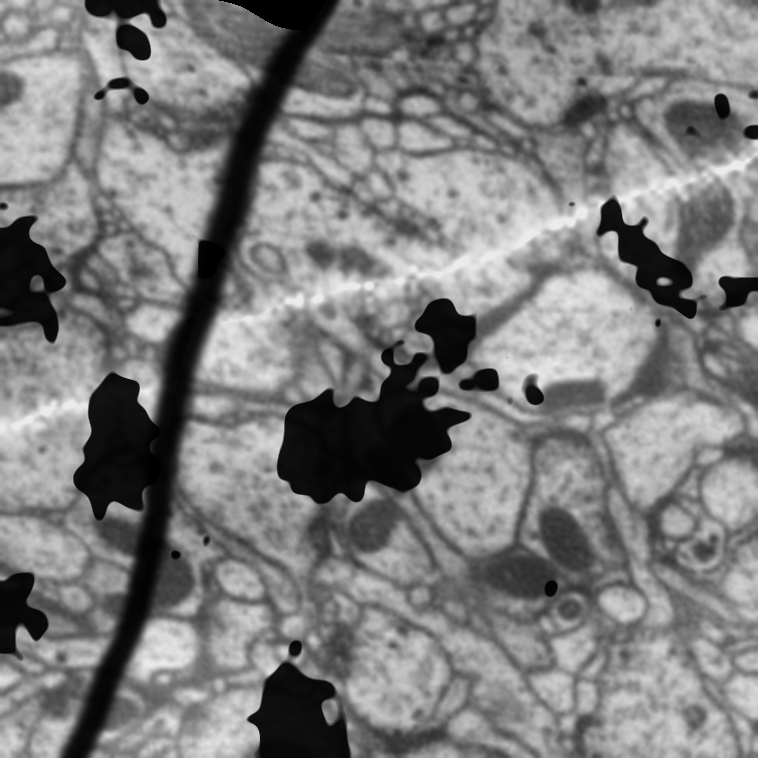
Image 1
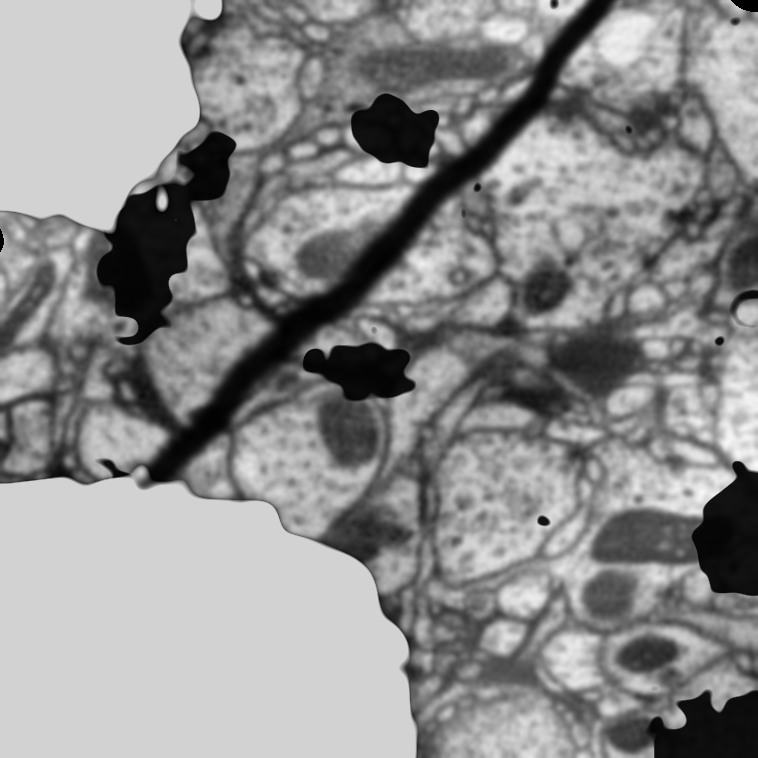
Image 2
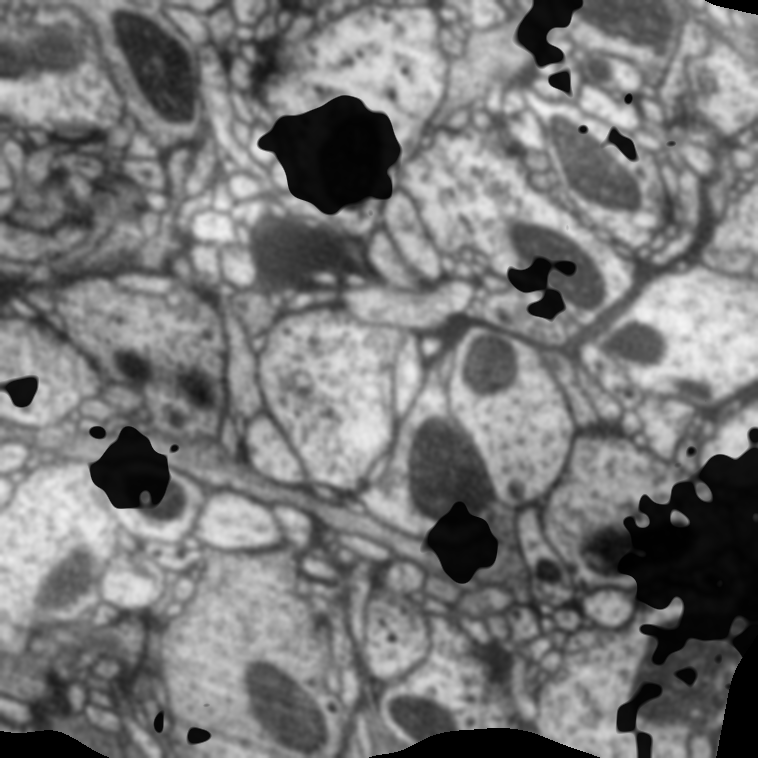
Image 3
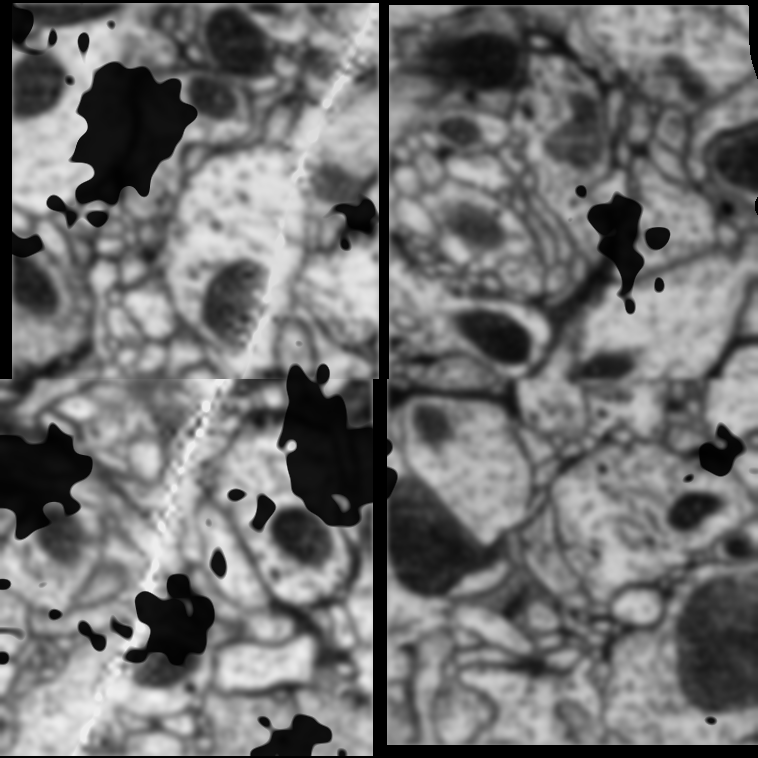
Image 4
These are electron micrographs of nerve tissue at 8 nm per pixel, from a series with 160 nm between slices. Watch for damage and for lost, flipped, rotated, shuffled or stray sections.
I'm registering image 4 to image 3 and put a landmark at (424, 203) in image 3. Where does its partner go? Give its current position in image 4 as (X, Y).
(323, 312)

